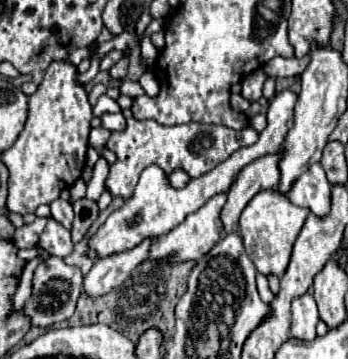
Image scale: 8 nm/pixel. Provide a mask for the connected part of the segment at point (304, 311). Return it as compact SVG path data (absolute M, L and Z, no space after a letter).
M303 294L293 300L291 304L291 336L297 340L313 340L315 326L319 322L317 304L311 294Z

